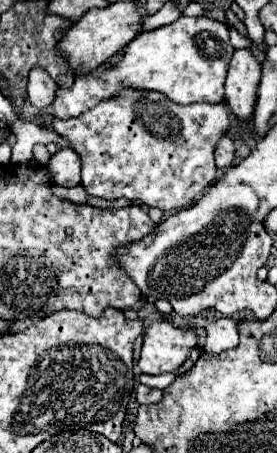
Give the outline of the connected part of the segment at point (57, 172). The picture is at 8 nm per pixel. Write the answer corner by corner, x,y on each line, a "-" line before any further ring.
59,148
43,168
59,186
71,188
81,182
81,162
77,160
77,152
71,148

